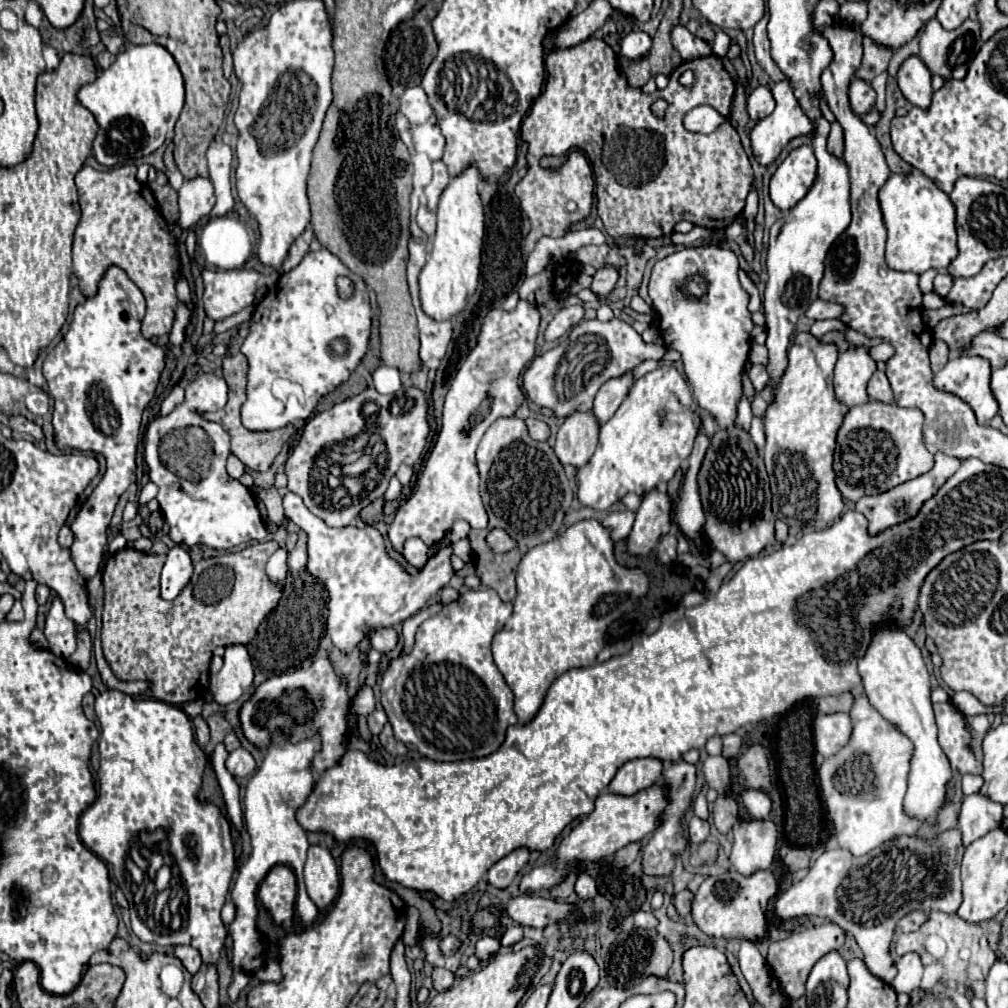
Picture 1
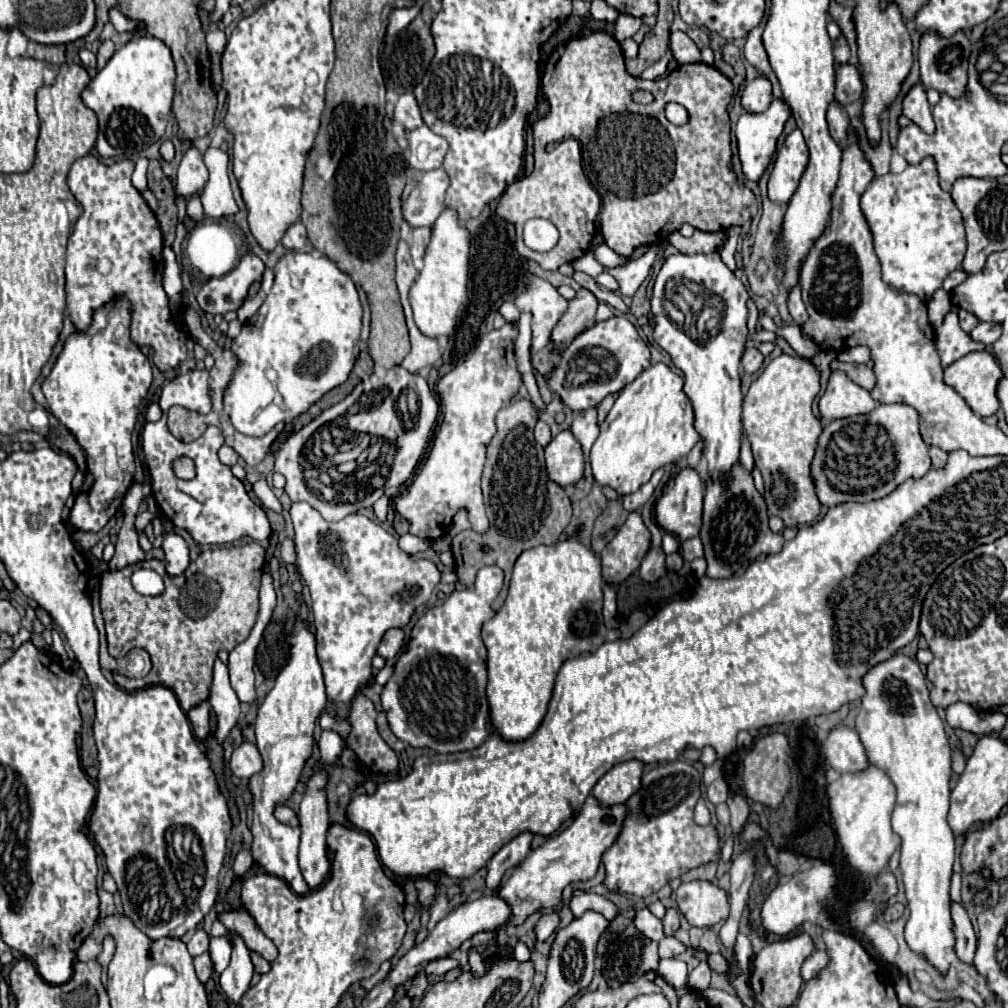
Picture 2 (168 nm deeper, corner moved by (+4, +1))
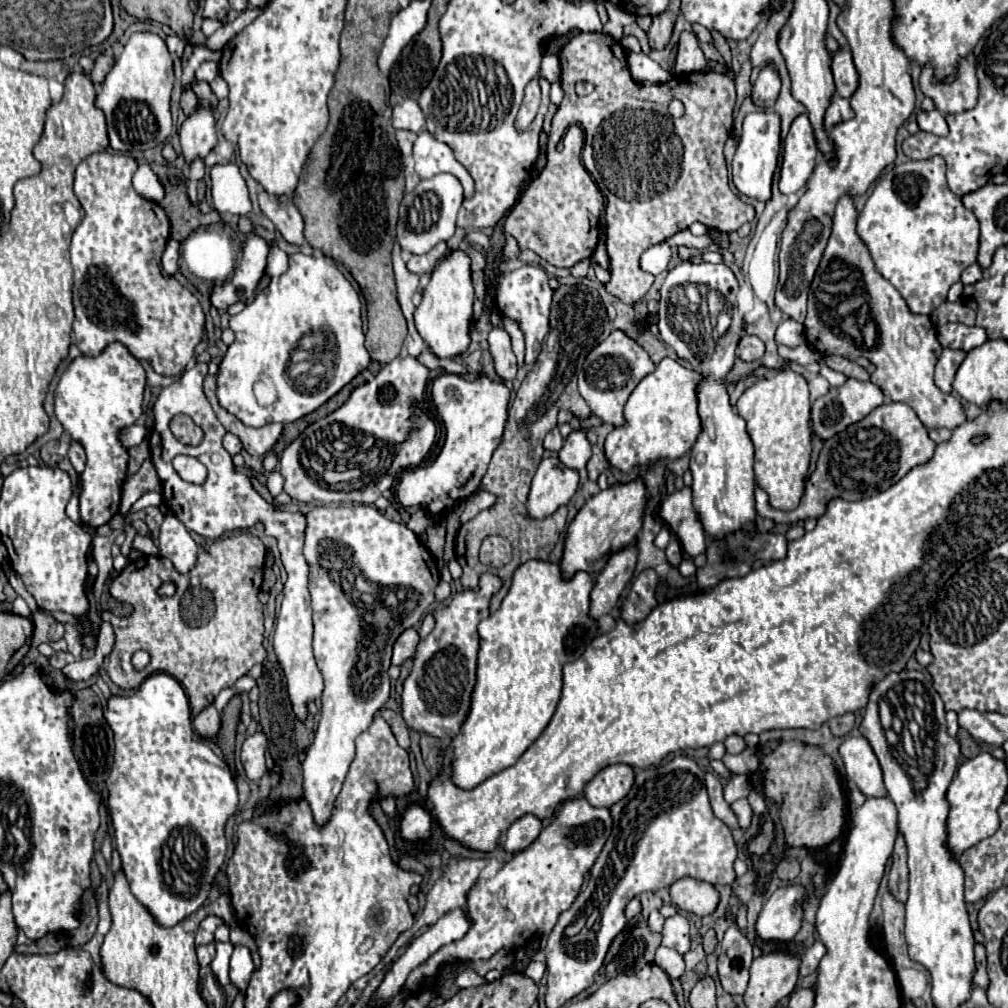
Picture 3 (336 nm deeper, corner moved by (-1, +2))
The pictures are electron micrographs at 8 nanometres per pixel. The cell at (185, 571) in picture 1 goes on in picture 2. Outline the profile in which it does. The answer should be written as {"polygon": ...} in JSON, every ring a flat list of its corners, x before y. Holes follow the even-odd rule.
{"polygon":[[164,521,164,541,162,541,162,549,166,555,166,571,170,575,182,575,190,563,188,557,188,543,174,533,174,525,172,521]]}

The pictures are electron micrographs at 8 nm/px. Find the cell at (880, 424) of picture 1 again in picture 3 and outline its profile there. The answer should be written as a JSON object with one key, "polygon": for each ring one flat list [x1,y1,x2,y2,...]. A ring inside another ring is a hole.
{"polygon":[[895,402,883,404,863,420,851,424,843,432,825,440,817,458,817,468,807,480,805,500,799,504,797,510,793,512,775,510,769,504,769,496,761,488,755,490,755,502,757,502,755,508,761,518,771,518,777,524,799,522,803,518,817,518,825,514,827,504,833,498,861,500,865,494,865,482,869,490,875,490,875,486,877,490,885,490,893,486,911,468,919,464,927,464,933,458,933,452,935,452,935,442,927,436,927,428,921,424,921,420,917,418,911,406,895,404]]}

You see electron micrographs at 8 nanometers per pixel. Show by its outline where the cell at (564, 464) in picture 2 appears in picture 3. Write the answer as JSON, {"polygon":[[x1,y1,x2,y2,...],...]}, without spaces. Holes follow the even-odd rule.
{"polygon":[[547,456,537,468,529,492,529,516,545,518,567,504,579,488,579,470,567,468,557,456]]}

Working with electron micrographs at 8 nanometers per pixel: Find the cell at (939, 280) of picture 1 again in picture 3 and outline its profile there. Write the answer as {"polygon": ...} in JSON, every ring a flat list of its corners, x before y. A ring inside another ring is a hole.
{"polygon":[[971,264,971,266,965,268,965,272,961,274,961,282,963,282,963,284,975,284,977,280,981,280,981,276,983,276,983,272,981,272,979,264]]}

